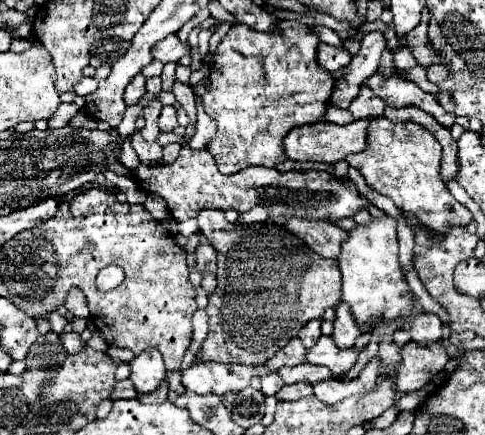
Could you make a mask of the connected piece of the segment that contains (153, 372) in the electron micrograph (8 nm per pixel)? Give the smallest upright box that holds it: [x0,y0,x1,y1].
[131,349,167,393]

